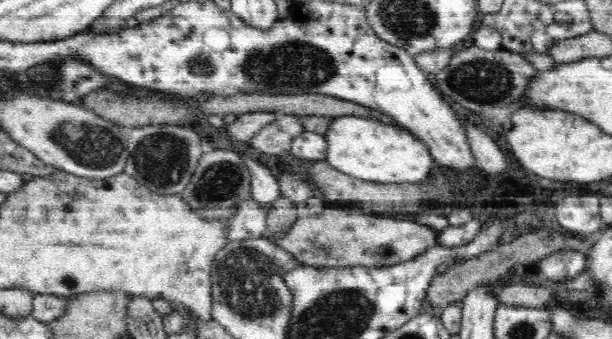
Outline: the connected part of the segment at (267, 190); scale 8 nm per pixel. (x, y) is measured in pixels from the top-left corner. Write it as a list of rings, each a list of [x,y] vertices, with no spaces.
[[[239,153],[242,161],[247,165],[247,170],[251,173],[251,197],[255,199],[266,213],[271,209],[271,203],[281,197],[281,190],[278,180],[271,172],[271,169],[259,161],[253,159],[249,153]]]

